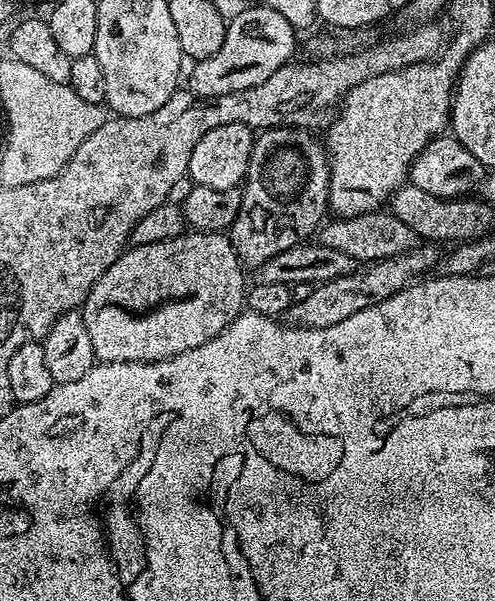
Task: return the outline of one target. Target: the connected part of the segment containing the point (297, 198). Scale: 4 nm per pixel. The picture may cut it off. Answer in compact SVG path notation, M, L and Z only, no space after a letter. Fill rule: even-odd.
M290 124L261 131L255 137L250 167L242 190L240 212L228 231L230 243L236 248L238 259L247 267L256 268L264 264L264 260L272 260L276 252L284 252L313 239L310 237L313 234L315 237L316 231L323 225L330 205L330 160L325 145L313 137L317 138L309 129L295 128Z

